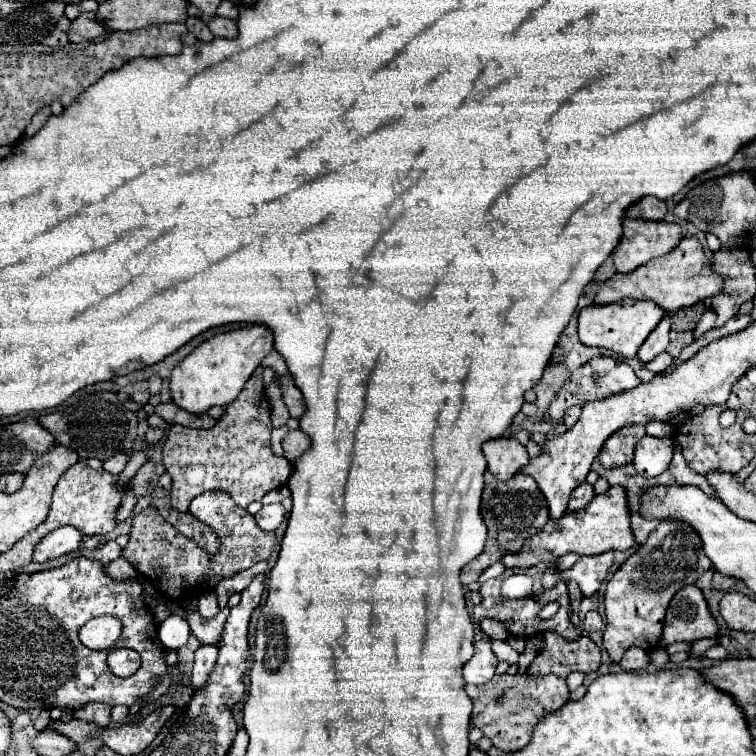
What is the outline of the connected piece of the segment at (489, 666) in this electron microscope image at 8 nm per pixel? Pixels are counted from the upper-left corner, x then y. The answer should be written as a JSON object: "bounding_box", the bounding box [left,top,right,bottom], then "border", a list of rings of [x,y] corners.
{"bounding_box":[463,640,497,684],"border":[[[489,640],[475,642],[473,658],[463,666],[463,678],[467,684],[483,684],[489,682],[495,674],[497,658],[489,646]]]}

